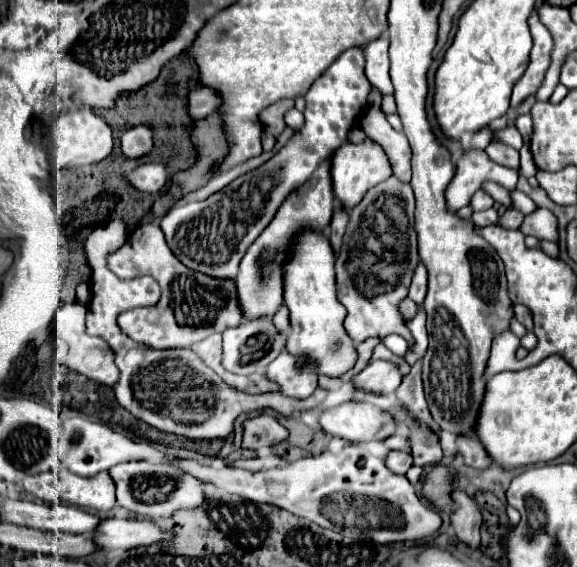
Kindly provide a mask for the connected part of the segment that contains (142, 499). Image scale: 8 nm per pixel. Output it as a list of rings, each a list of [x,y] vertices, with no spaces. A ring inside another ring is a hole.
[[[121,463],[109,471],[113,483],[115,483],[115,493],[117,493],[117,505],[141,515],[141,517],[165,517],[171,515],[177,509],[193,509],[197,505],[205,503],[205,493],[203,493],[203,483],[197,481],[195,477],[171,467],[171,465],[151,465],[151,463]]]

